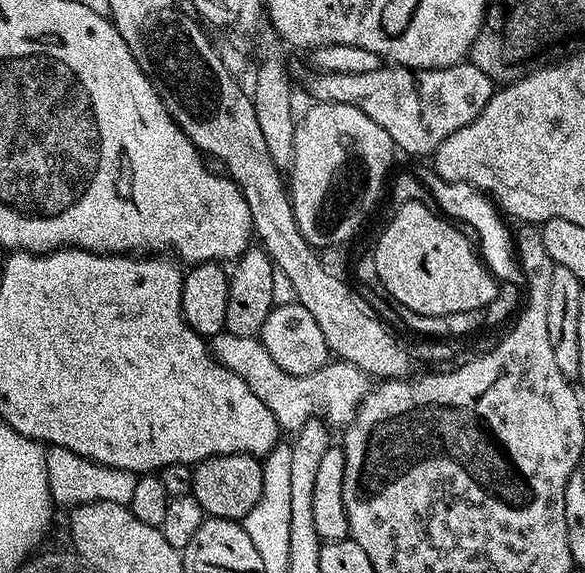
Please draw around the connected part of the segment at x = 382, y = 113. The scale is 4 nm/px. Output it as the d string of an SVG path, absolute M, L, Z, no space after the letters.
M468 60L437 70L411 70L408 66L395 64L382 64L374 72L321 70L312 72L308 78L308 94L312 100L350 104L366 112L366 116L370 116L370 120L374 120L374 124L378 124L378 128L382 128L386 136L390 136L393 147L397 151L405 150L408 154L425 154L425 156L435 154L436 149L448 136L454 136L454 132L458 132L460 128L466 128L474 121L486 108L493 93L492 79L486 76L486 72L482 72L482 68L472 65Z

